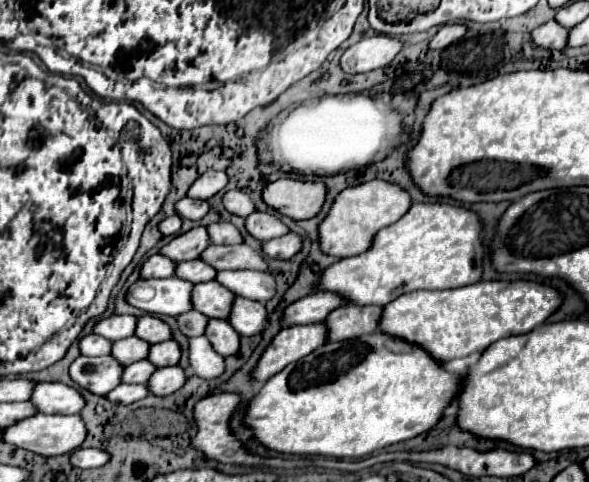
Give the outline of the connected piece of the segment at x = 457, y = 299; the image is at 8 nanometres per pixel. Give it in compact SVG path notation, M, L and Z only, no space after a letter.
M480 281L474 285L446 289L446 291L404 293L382 309L378 329L392 337L402 335L400 339L422 347L424 351L428 351L428 355L432 355L432 359L446 363L456 357L468 357L470 353L482 353L486 347L490 347L498 339L532 331L536 325L542 325L548 319L548 315L552 315L560 307L560 303L562 299L556 289L536 281L486 281L486 283Z

